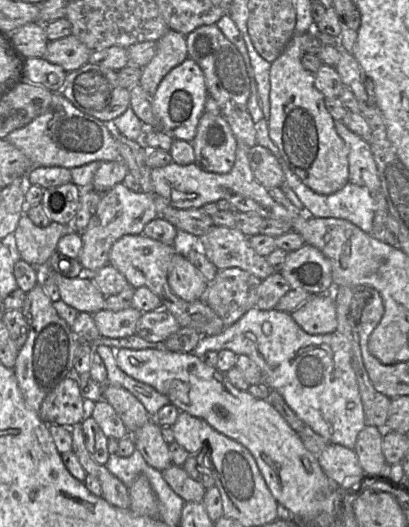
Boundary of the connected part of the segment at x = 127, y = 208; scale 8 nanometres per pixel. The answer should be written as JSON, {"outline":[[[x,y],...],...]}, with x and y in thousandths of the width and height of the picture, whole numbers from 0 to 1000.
{"outline":[[[289,347],[247,370],[232,406],[210,435],[196,442],[200,472],[193,495],[208,520],[225,520],[267,499],[276,463],[303,446],[345,444],[369,417],[386,412],[377,370],[347,362],[328,364],[301,347]]]}

